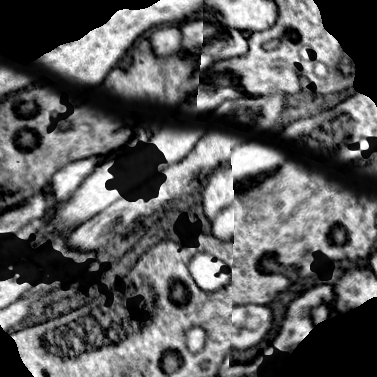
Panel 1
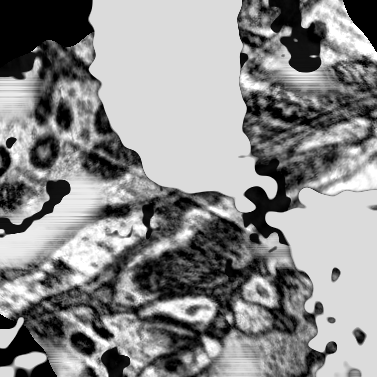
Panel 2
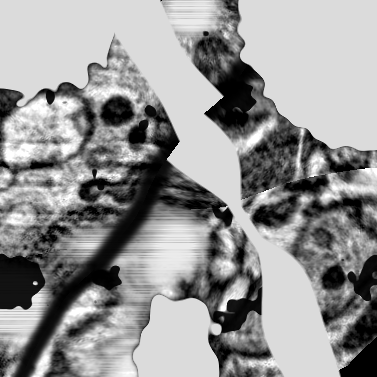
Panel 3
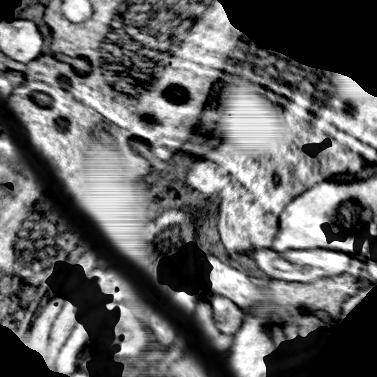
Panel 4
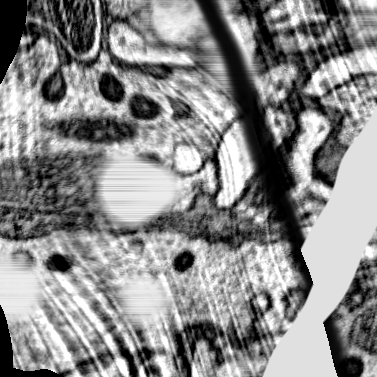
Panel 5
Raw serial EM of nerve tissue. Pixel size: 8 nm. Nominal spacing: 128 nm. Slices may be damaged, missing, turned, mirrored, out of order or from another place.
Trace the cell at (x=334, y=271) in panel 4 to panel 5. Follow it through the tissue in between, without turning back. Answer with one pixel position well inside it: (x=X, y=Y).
(x=123, y=44)

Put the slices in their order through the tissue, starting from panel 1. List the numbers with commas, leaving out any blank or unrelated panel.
1, 2, 3, 4, 5

